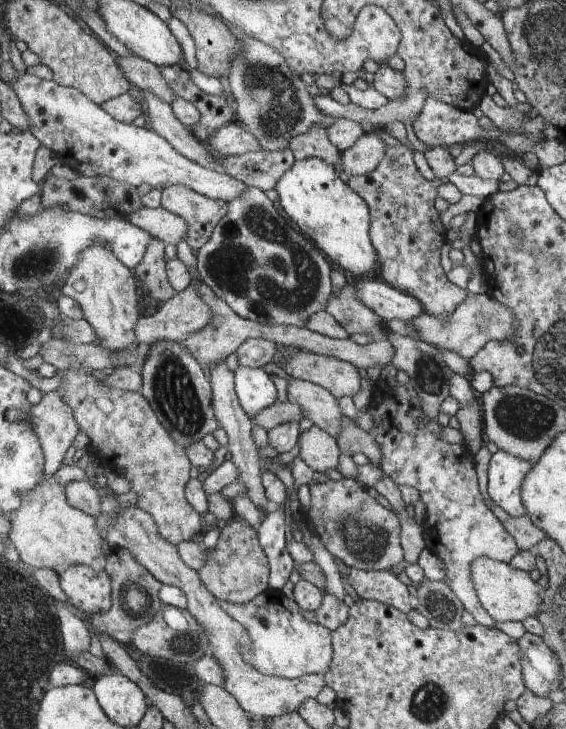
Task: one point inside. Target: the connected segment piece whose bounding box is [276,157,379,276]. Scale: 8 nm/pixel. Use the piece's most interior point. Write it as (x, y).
(325, 207)

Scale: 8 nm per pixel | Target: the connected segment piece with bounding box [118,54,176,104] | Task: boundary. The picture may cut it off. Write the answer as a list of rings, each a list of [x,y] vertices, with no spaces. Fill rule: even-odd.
[[[138,55],[119,56],[118,64],[121,66],[122,74],[138,86],[140,90],[152,91],[168,104],[176,97],[173,90],[168,86],[161,70],[150,61],[140,58]]]

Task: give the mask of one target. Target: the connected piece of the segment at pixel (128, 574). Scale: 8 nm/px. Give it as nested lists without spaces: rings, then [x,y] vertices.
[[[114,547],[109,551],[102,566],[112,579],[112,608],[108,613],[98,613],[92,617],[95,632],[108,634],[119,643],[126,646],[134,646],[133,638],[135,630],[139,627],[148,625],[155,615],[167,610],[168,605],[161,601],[160,590],[164,586],[150,574],[146,567],[142,566],[137,559],[133,557],[128,549],[119,549]]]

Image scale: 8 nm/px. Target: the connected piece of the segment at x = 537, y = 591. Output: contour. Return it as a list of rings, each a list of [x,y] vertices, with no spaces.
[[[478,557],[471,565],[473,585],[477,589],[482,606],[485,607],[496,622],[506,620],[523,621],[528,617],[540,617],[540,602],[542,602],[542,588],[530,580],[529,572],[510,566],[506,562],[497,561],[488,557]]]

